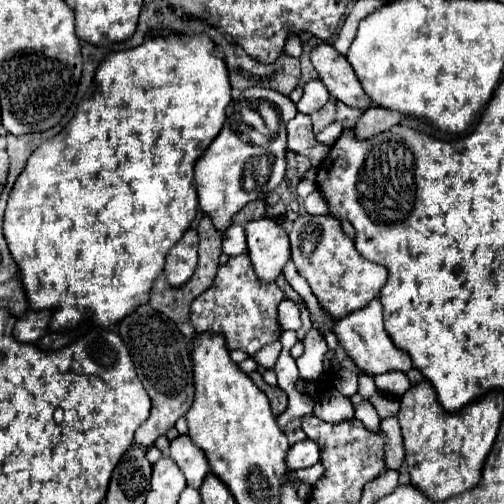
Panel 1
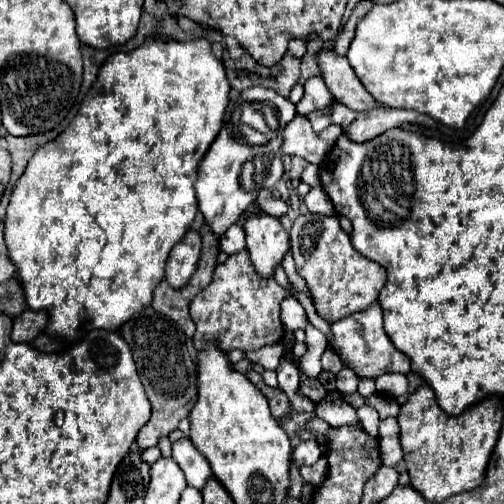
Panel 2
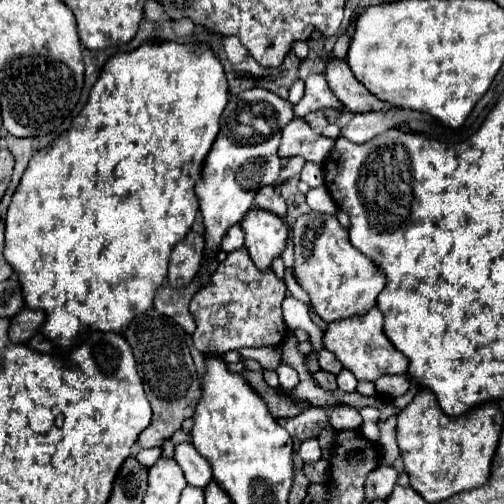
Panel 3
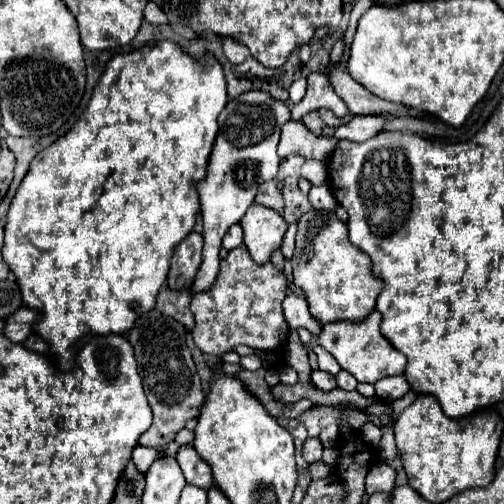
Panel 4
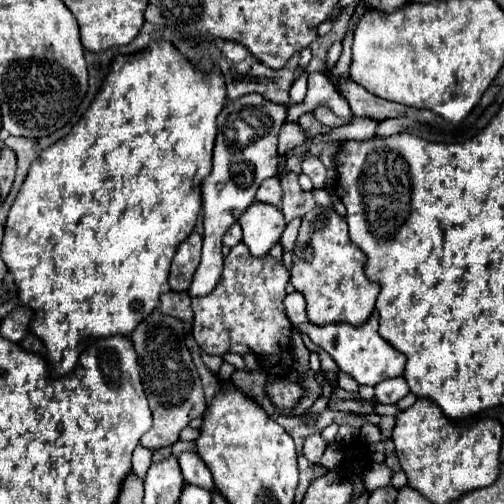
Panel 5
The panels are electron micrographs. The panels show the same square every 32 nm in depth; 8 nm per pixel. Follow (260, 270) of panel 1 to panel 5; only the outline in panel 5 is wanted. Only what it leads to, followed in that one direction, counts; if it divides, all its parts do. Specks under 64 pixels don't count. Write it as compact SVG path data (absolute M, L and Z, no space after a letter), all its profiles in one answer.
M252 202L238 222L244 230L242 240L256 258L268 256L272 246L280 242L282 232L286 228L282 212L262 202Z

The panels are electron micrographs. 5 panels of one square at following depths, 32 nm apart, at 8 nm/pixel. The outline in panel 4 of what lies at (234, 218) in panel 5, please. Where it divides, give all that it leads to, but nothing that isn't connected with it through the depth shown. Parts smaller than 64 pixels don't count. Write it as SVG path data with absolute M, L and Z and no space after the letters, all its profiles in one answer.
M248 90L236 100L230 100L230 104L226 104L226 110L220 116L220 132L212 148L208 172L204 180L200 180L198 184L200 208L204 216L204 254L202 254L202 266L192 286L194 292L202 292L210 288L210 284L214 284L214 278L218 274L218 264L220 264L220 258L218 258L222 248L220 242L224 234L232 224L240 222L246 210L254 204L258 186L264 182L276 180L278 166L280 166L280 158L276 154L280 136L276 134L280 132L280 126L284 126L288 120L290 120L288 104L272 98L268 92L262 92L262 90Z

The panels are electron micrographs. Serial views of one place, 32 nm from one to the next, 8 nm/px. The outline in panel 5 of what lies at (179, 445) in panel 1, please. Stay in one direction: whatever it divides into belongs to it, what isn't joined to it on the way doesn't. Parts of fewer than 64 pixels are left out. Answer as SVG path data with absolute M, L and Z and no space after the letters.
M182 452L178 456L178 464L180 464L182 474L184 474L188 484L200 486L204 490L212 490L214 488L212 474L208 472L208 466L204 464L204 460L200 460L200 456L196 452Z

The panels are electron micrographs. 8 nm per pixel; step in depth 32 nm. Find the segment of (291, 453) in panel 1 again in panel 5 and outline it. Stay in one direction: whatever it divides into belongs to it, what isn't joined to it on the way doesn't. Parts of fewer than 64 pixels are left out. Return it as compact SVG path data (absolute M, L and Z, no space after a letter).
M320 434L308 436L308 438L306 438L306 442L304 442L304 456L306 456L306 460L308 460L308 462L312 462L312 464L320 462L324 448L326 448L326 442L322 440L322 436L320 436Z

